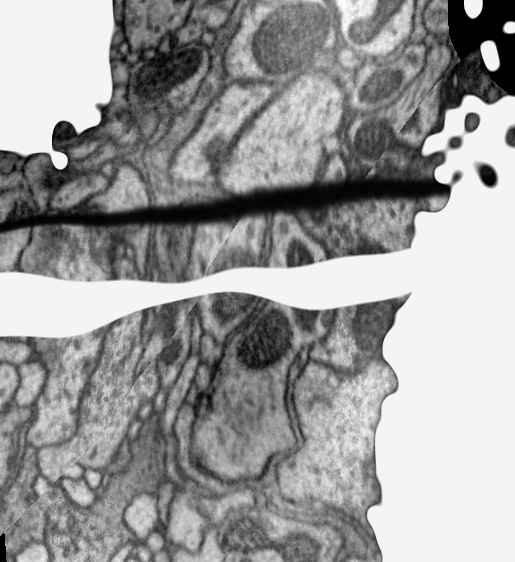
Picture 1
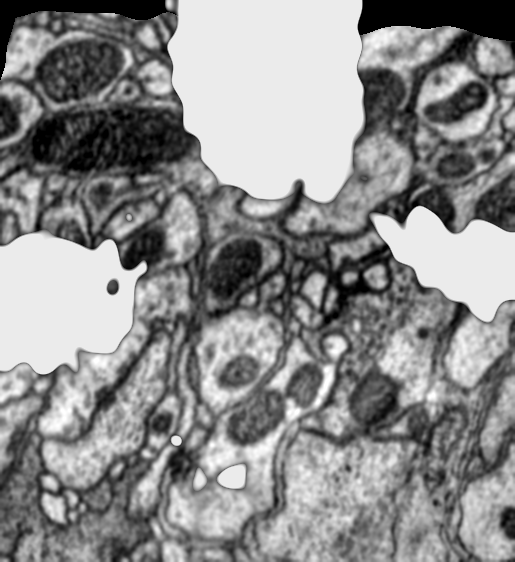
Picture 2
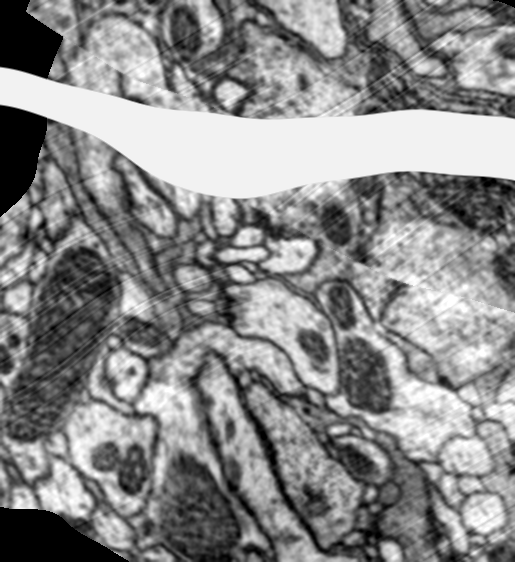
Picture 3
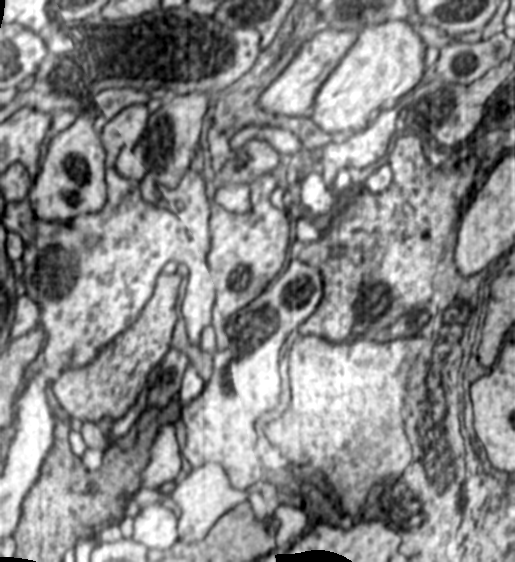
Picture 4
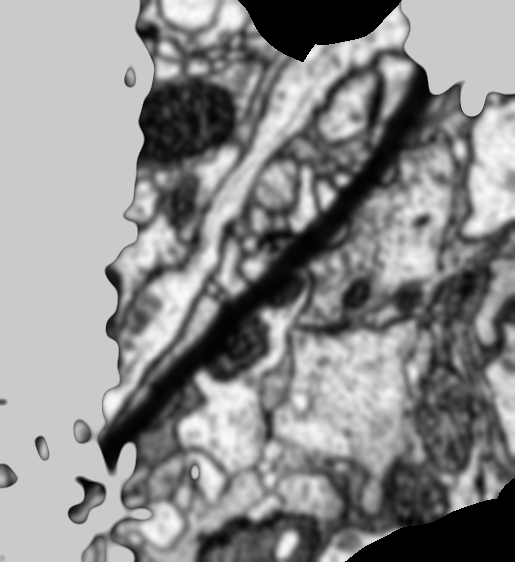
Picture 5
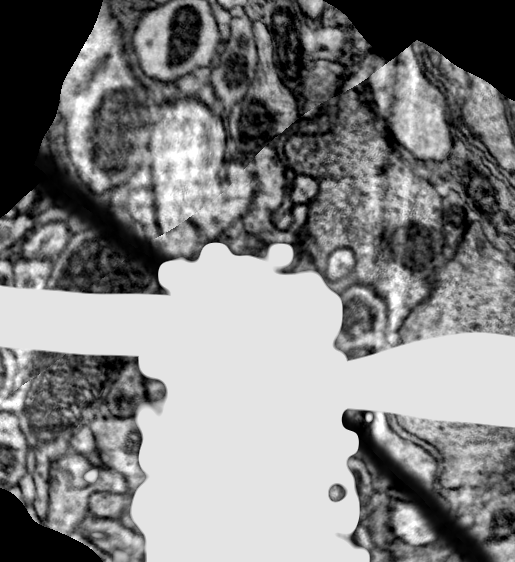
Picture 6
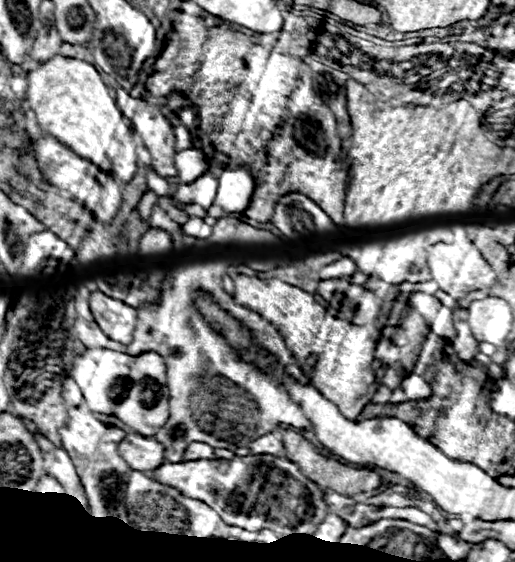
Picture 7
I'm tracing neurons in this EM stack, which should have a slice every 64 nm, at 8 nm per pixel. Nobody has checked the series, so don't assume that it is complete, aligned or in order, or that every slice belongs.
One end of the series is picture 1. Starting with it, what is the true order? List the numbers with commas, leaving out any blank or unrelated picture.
1, 2, 6, 4, 7, 3, 5

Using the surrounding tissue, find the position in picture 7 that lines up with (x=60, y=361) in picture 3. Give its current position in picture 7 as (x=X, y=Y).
(x=42, y=303)

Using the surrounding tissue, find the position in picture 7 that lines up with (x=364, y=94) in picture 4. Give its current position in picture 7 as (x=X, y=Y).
(x=102, y=129)

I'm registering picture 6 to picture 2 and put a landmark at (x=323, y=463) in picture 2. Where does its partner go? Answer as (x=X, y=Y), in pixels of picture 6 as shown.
(x=442, y=314)

